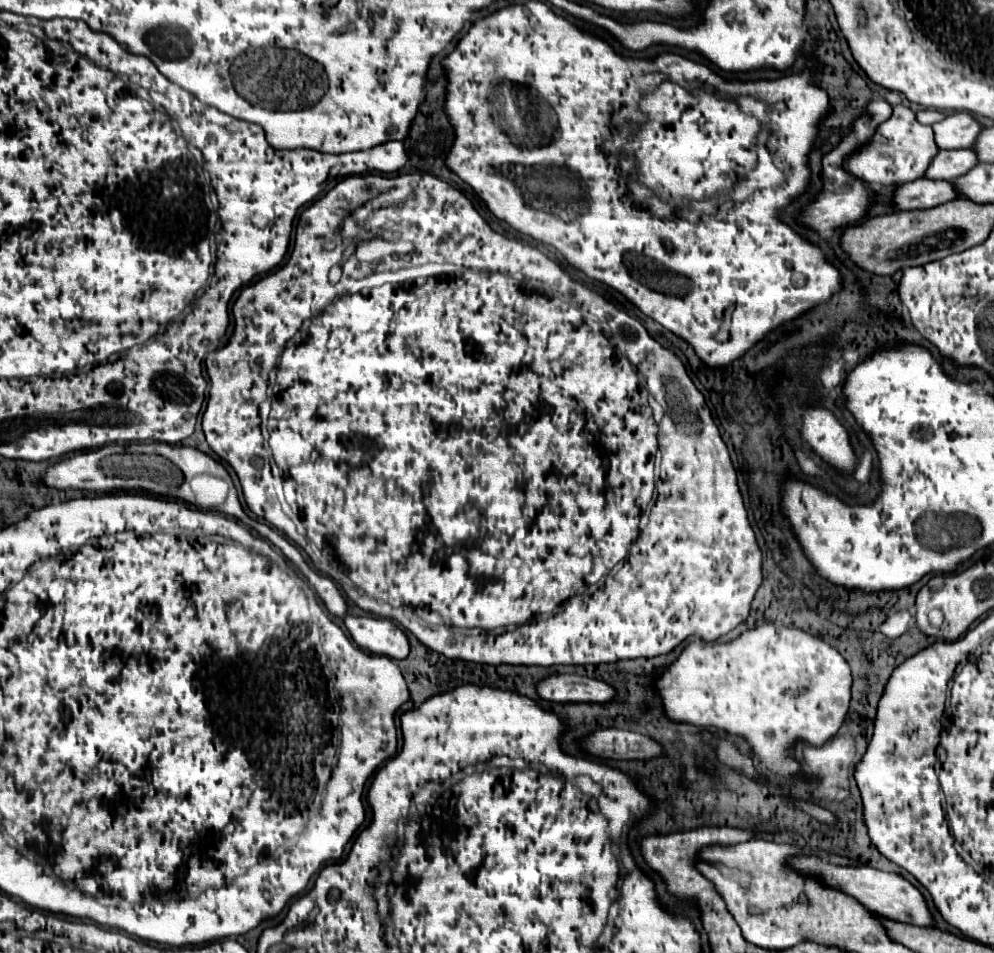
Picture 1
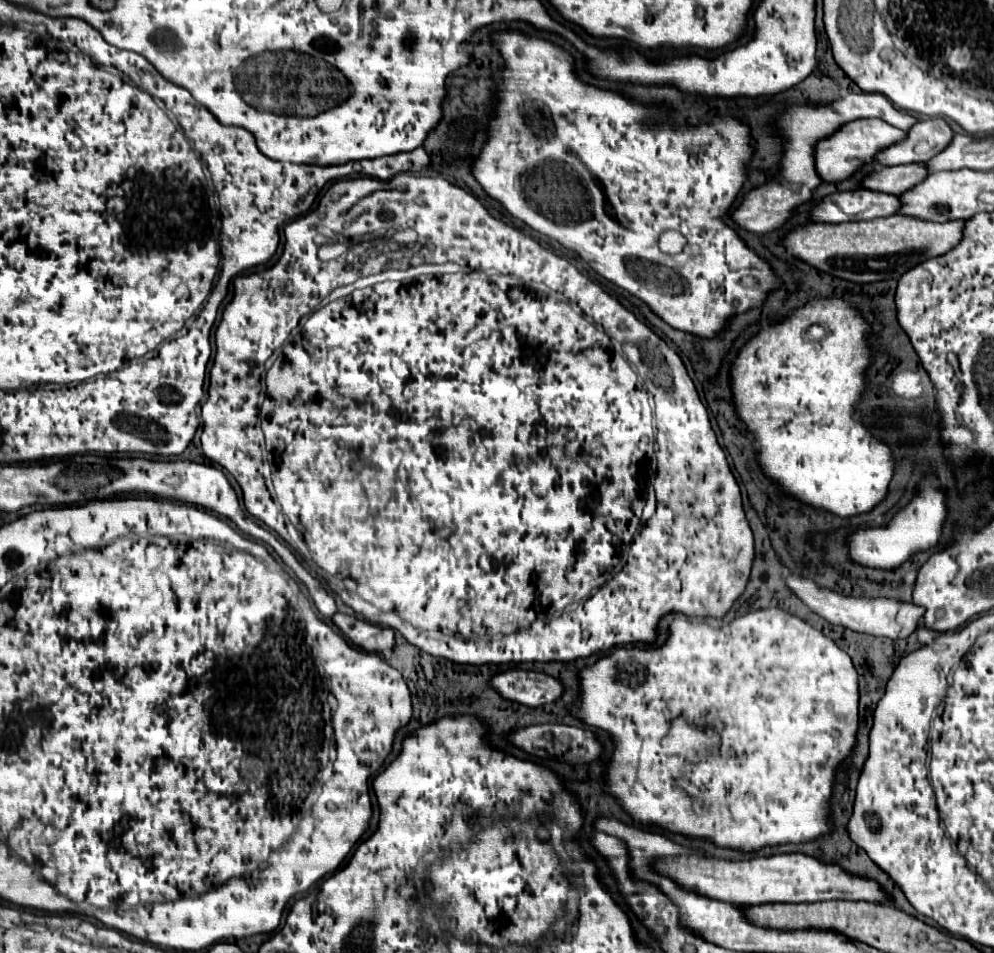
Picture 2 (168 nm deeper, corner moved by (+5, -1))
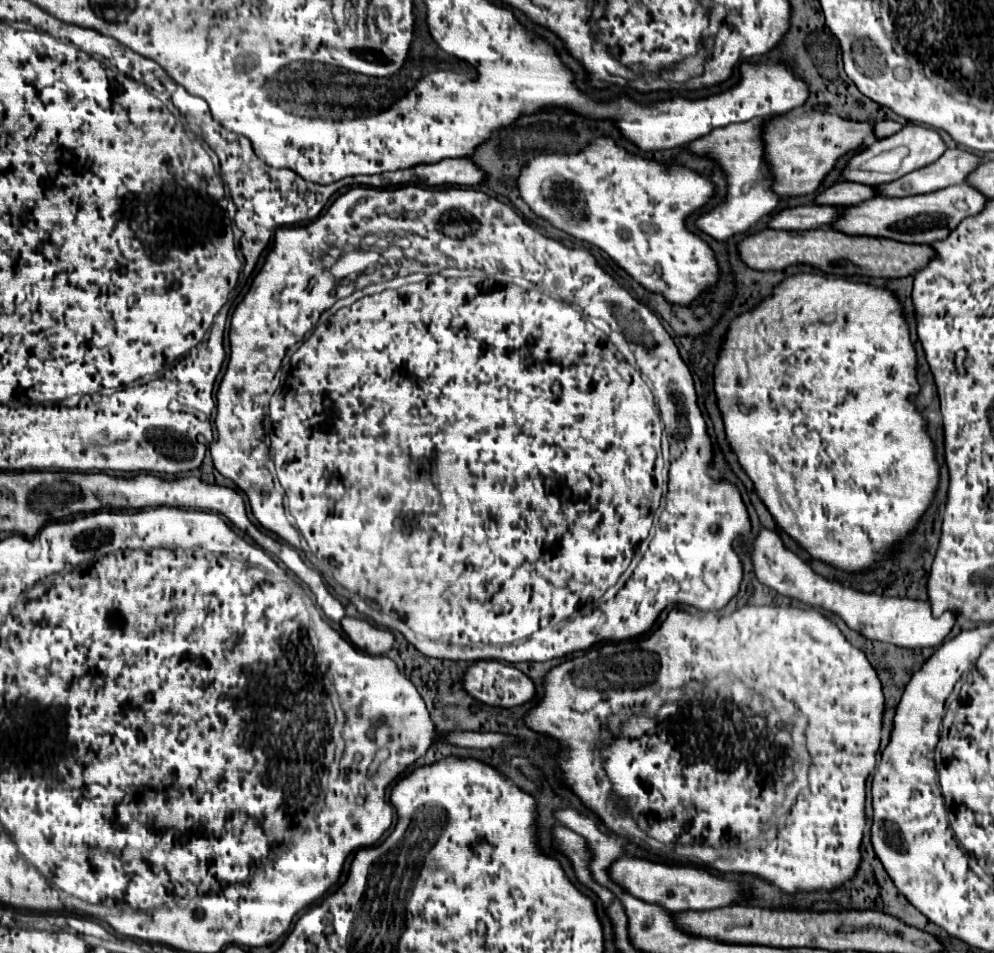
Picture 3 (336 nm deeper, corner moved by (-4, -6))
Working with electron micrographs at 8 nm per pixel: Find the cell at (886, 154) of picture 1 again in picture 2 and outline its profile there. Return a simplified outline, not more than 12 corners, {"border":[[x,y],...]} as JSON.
{"border":[[855,119],[815,145],[823,181],[853,175],[905,137],[883,119]]}

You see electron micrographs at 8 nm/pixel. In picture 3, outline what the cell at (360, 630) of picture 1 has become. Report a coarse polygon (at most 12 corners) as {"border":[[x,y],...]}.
{"border":[[346,616],[342,630],[368,654],[386,654],[394,644],[388,628]]}

